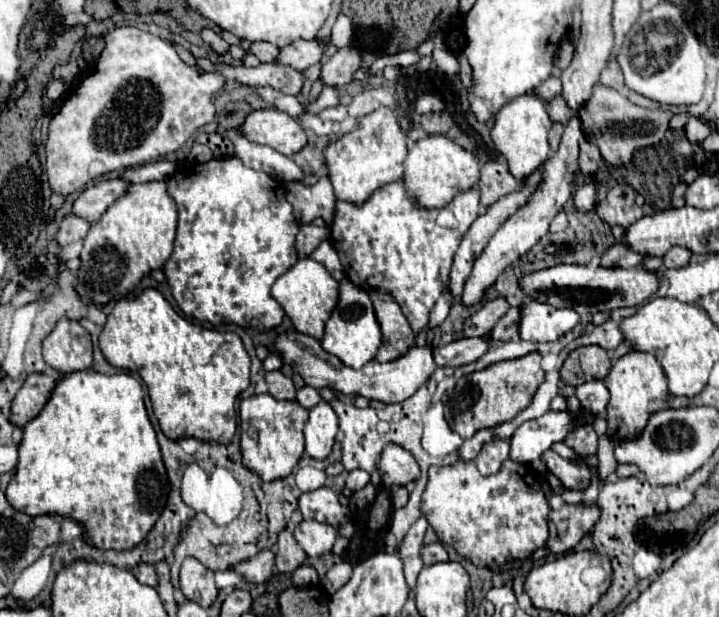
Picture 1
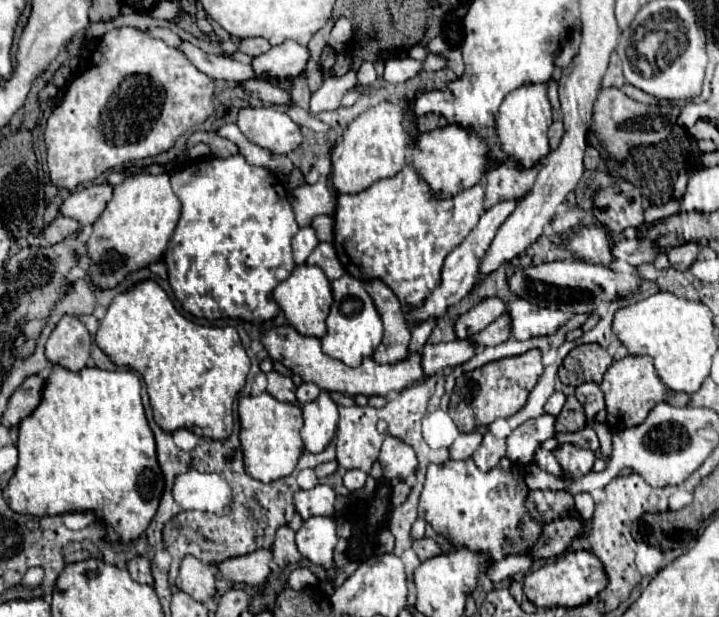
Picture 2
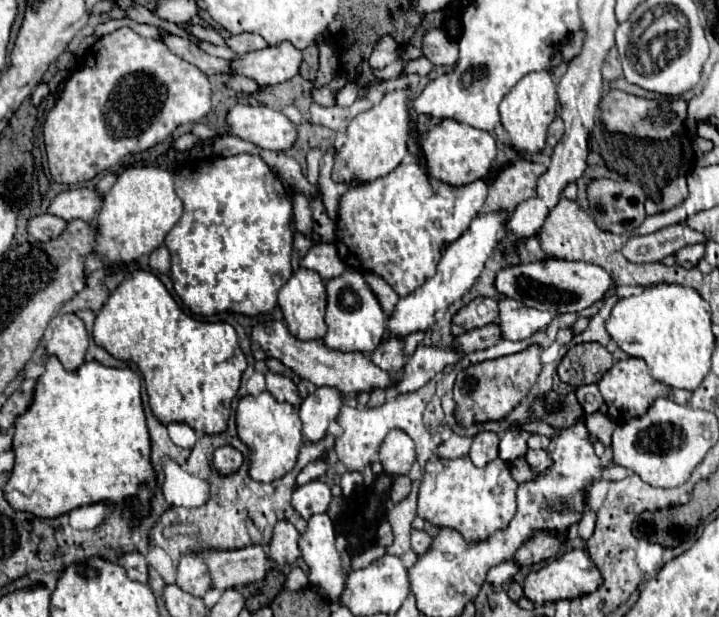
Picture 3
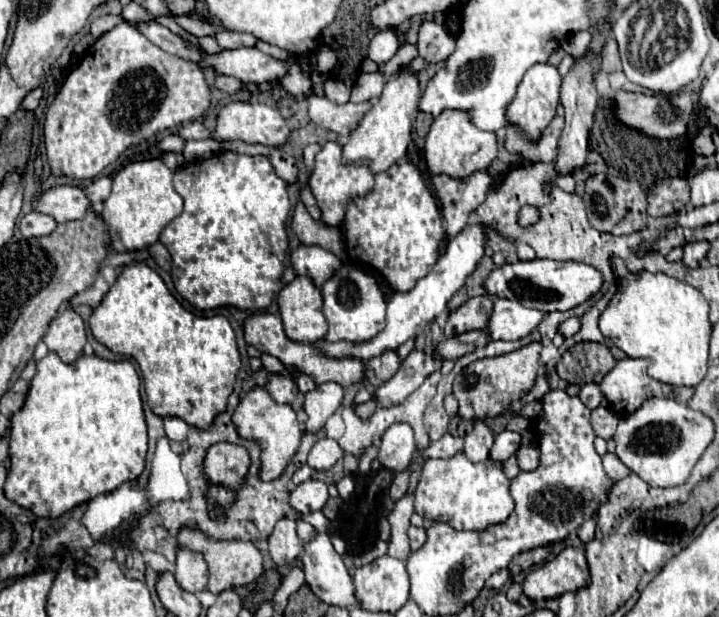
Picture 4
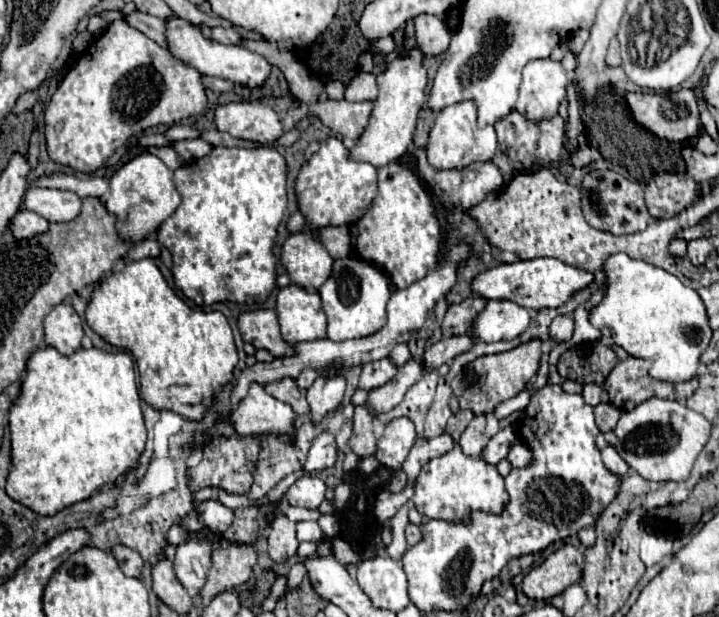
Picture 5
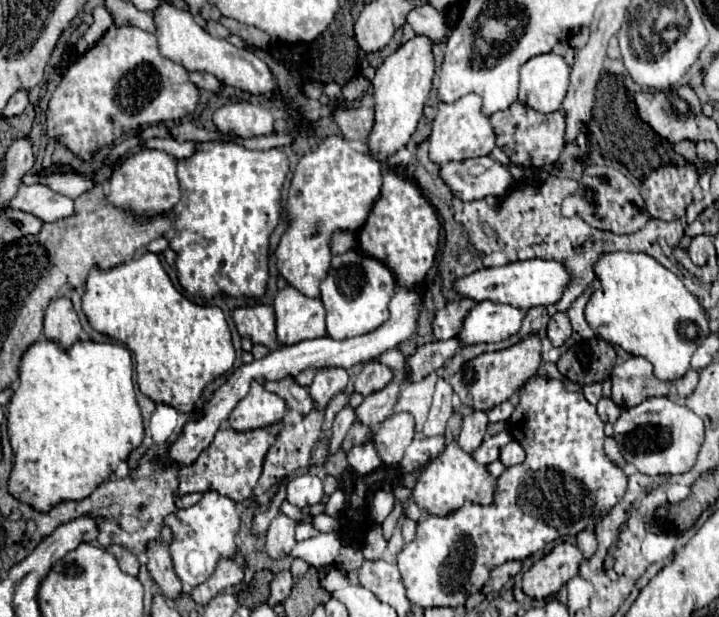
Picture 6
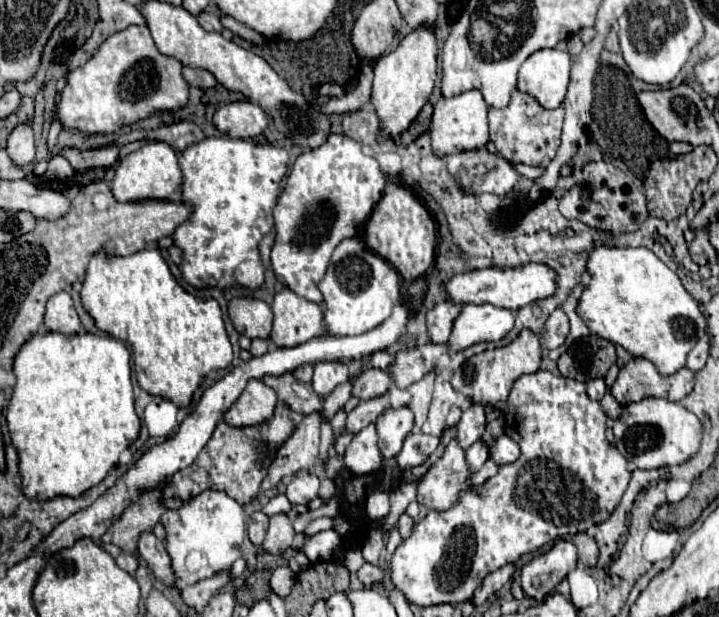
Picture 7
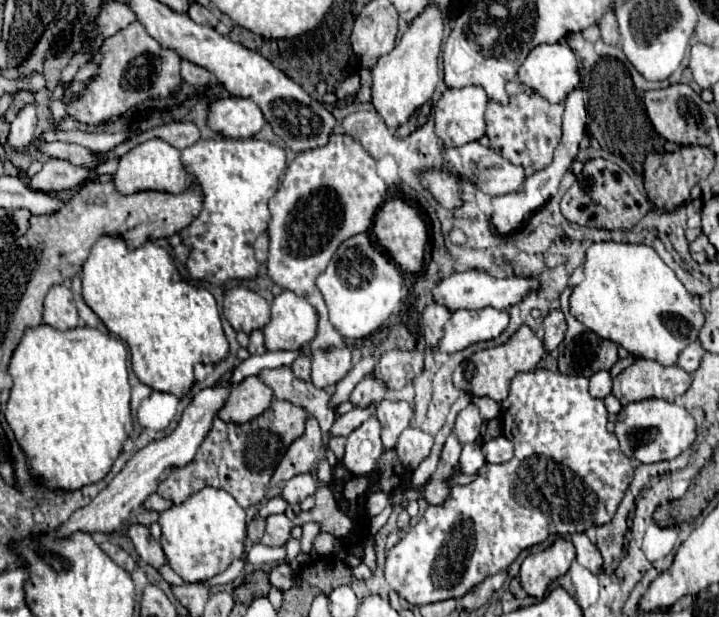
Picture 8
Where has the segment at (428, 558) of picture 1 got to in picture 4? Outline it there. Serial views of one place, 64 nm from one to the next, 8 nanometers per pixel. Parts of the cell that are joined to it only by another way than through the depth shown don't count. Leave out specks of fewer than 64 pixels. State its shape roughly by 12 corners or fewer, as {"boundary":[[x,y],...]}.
{"boundary":[[412,526],[408,530],[412,550],[426,544],[426,530]]}

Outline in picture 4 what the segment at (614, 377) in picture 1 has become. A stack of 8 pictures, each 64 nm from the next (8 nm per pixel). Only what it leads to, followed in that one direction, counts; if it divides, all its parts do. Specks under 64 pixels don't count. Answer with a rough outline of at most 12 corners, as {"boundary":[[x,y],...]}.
{"boundary":[[642,358],[618,360],[600,390],[618,418],[648,398],[674,396]]}

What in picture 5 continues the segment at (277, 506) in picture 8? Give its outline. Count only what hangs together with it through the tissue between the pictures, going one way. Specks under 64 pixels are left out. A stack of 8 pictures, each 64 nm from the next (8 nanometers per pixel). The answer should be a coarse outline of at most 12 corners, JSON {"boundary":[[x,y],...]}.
{"boundary":[[286,506],[290,520],[316,520],[322,516],[318,510],[304,510]]}

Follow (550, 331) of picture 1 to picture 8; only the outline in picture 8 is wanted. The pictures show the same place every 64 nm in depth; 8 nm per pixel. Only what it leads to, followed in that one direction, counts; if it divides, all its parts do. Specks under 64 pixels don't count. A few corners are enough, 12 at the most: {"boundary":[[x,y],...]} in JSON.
{"boundary":[[456,310],[438,350],[452,354],[494,340],[508,312]]}

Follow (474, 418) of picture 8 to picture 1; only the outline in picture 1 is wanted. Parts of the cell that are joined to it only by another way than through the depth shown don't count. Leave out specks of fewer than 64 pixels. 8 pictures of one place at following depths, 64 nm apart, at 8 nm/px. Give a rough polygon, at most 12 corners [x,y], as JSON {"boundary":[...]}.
{"boundary":[[492,440],[482,446],[476,462],[480,474],[496,474],[510,444]]}

